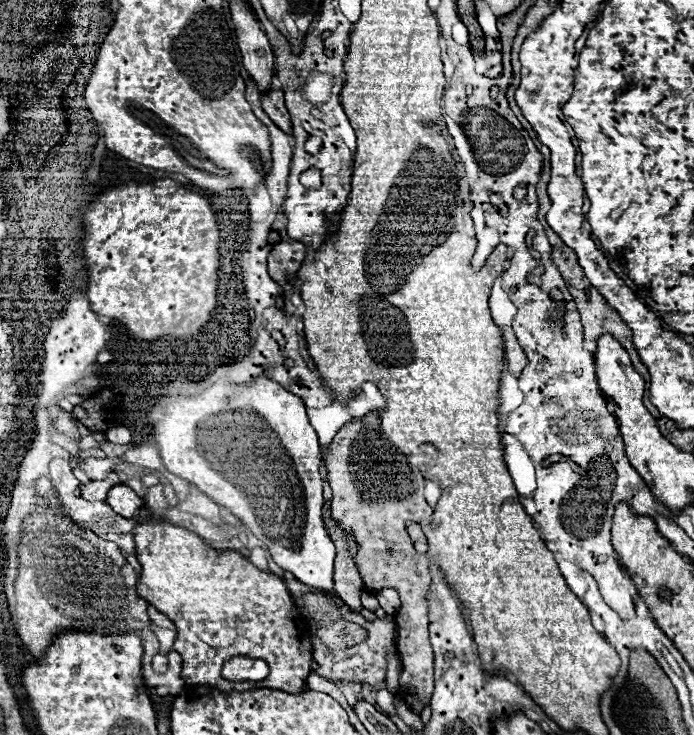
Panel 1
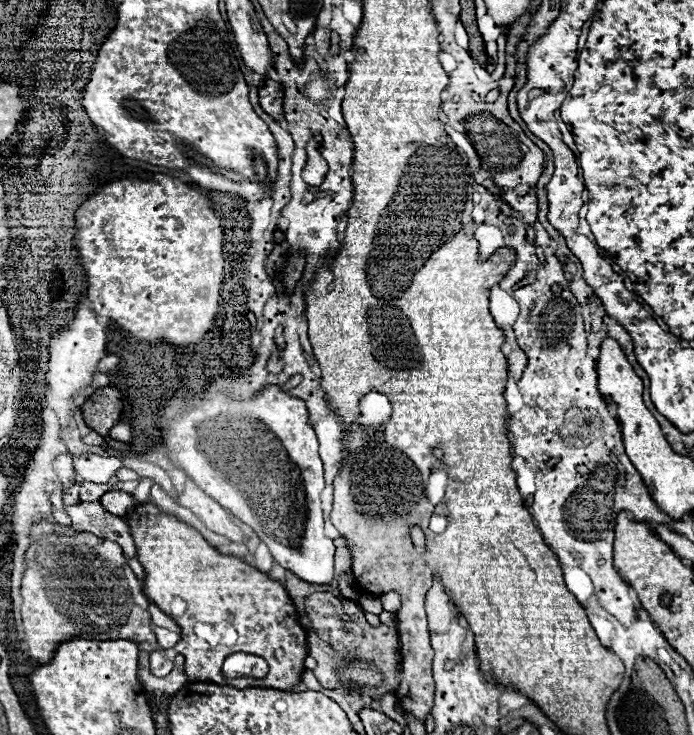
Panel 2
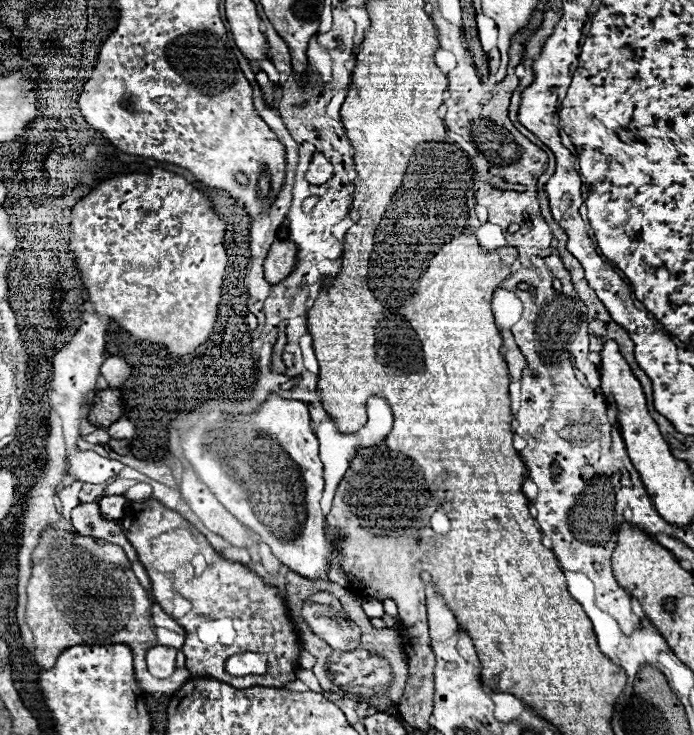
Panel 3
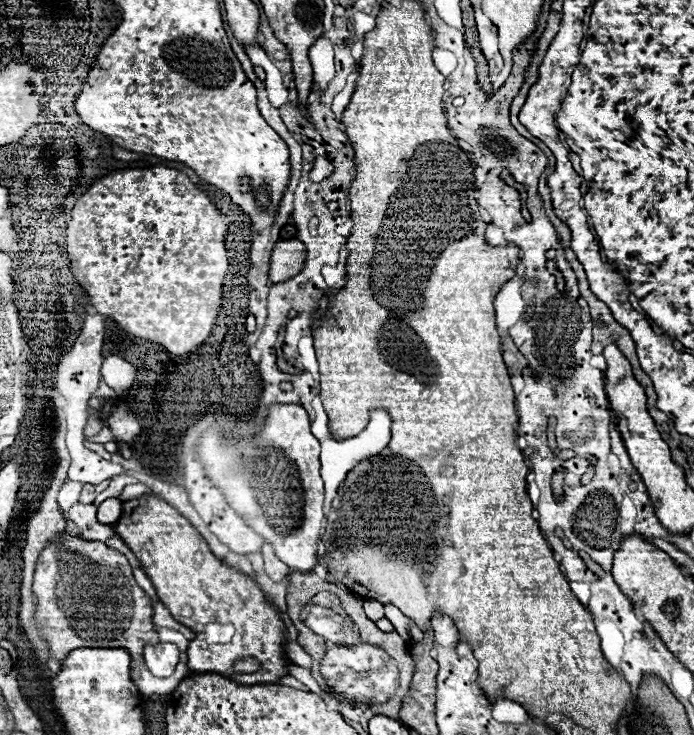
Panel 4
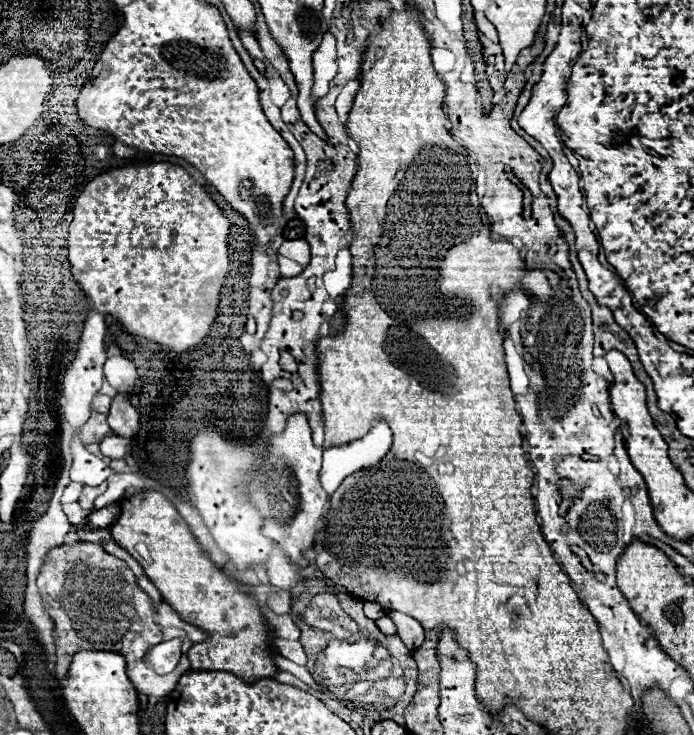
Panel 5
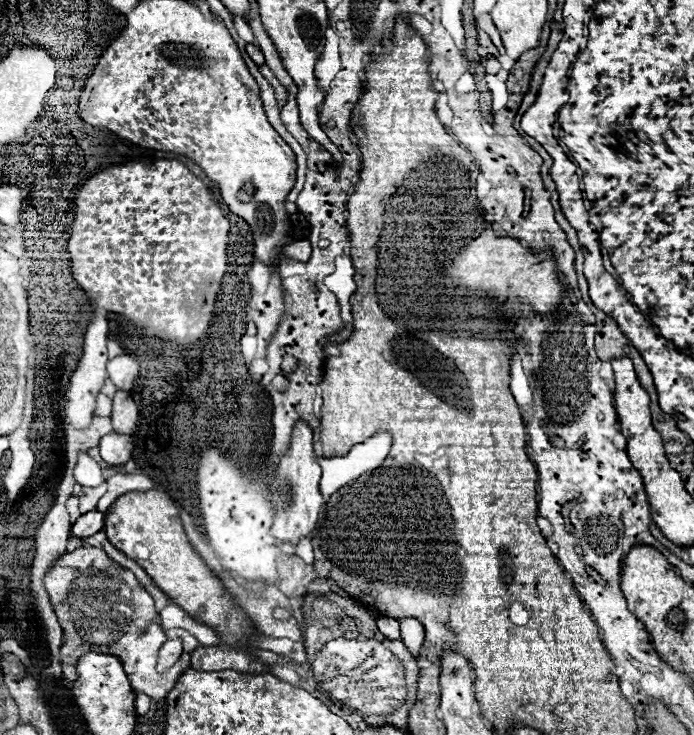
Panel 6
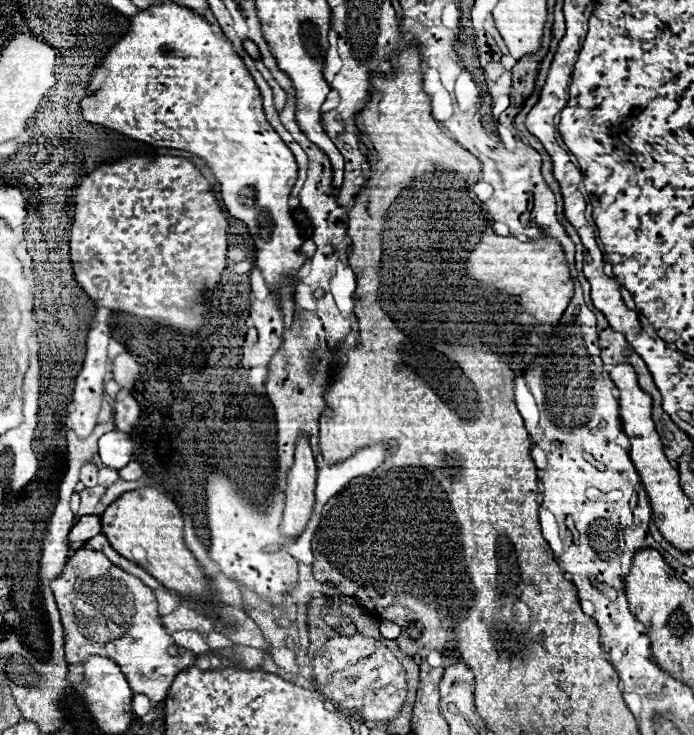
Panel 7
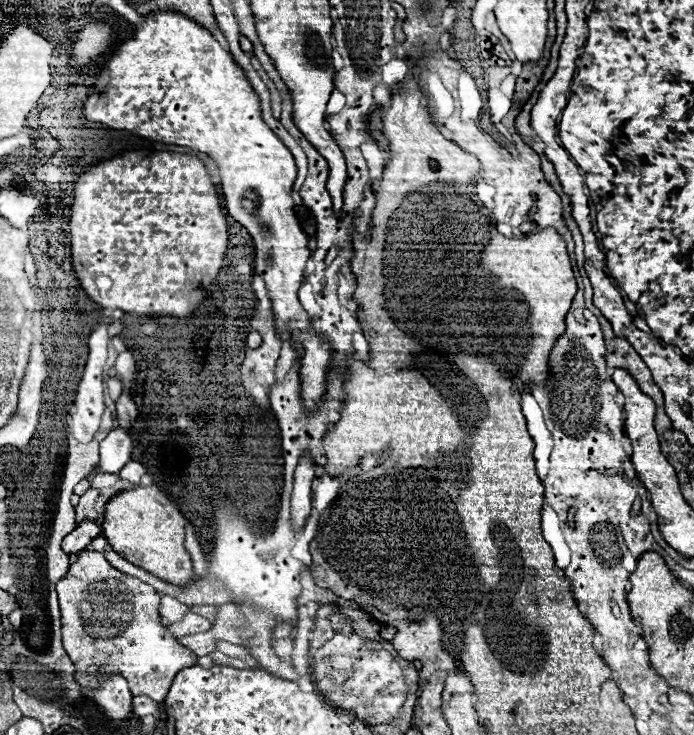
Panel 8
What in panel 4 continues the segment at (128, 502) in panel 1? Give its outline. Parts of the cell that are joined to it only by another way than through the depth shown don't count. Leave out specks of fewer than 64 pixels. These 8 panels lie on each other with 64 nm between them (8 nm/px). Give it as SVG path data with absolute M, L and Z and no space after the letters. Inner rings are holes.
M108 498L98 506L98 520L106 524L114 524L122 514L122 500L120 498Z

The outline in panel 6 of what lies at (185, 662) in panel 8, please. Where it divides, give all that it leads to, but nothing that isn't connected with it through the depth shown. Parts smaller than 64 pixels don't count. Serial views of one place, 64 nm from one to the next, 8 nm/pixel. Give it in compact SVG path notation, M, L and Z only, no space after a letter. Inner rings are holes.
M82 546L64 552L44 576L44 588L50 596L54 614L62 626L64 640L60 646L62 676L76 680L76 660L86 652L112 654L122 660L130 684L136 692L162 700L174 688L182 672L190 668L190 654L184 652L176 662L176 676L162 676L156 672L158 648L168 640L162 626L156 622L156 608L152 596L140 586L136 576L108 558L102 548Z

